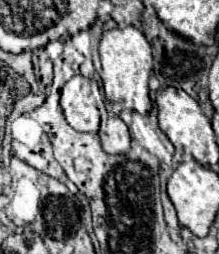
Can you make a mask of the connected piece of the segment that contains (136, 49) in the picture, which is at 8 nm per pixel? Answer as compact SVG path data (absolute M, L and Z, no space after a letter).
M114 28L104 32L100 42L100 60L102 60L102 86L110 102L118 102L124 110L134 110L138 114L148 114L152 108L148 96L148 78L152 70L152 50L144 34L134 28Z

